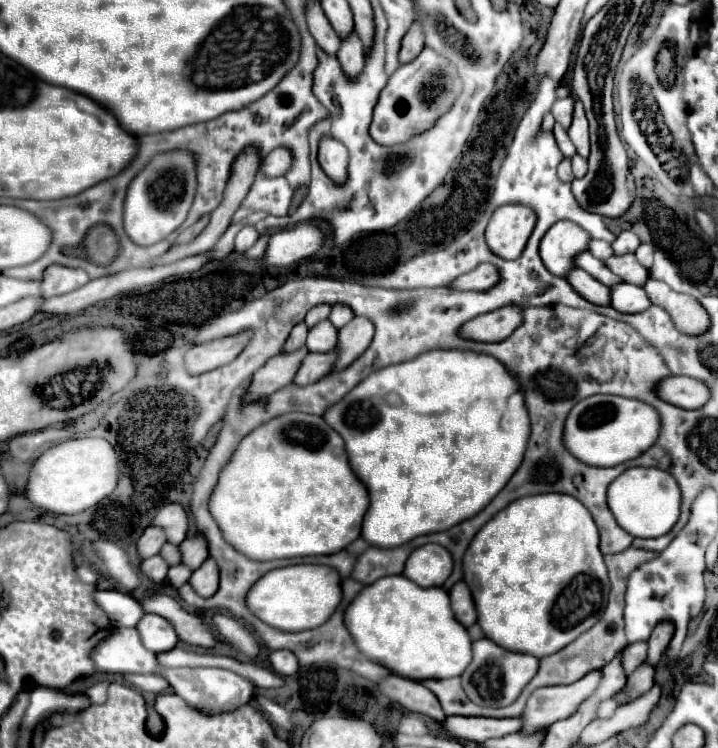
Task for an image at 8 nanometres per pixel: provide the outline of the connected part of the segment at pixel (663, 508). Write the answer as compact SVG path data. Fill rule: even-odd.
M631 467L613 481L607 491L607 503L617 523L633 537L661 537L679 521L681 489L669 471L657 467Z

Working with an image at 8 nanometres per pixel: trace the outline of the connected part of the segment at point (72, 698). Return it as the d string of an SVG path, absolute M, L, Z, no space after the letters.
M37 687L31 693L31 703L23 715L23 729L33 731L43 719L53 713L69 713L77 715L83 713L91 705L89 697L83 693L65 693L61 689Z

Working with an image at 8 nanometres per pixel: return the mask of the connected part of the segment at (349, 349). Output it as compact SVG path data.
M353 317L349 325L345 325L339 331L337 349L341 349L341 357L337 357L337 365L329 373L335 373L337 369L345 369L345 365L351 365L371 343L373 339L373 323L365 317Z

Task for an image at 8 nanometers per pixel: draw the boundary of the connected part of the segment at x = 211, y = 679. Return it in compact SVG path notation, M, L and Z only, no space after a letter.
M181 667L181 669L163 669L163 677L171 683L173 691L183 697L189 705L201 709L203 713L225 713L225 711L233 711L245 703L249 703L253 699L255 693L255 685L233 673L227 669L189 669L189 667Z

